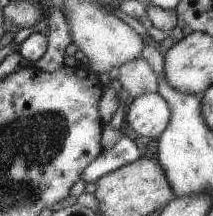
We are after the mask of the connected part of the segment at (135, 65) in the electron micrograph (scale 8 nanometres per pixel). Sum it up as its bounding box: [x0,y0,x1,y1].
[118,56,159,99]

